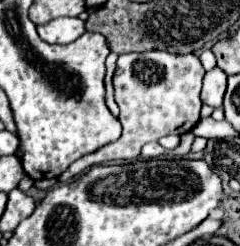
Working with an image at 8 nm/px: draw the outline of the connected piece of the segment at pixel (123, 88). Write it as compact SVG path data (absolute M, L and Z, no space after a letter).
M147 51L147 53L125 53L117 59L117 69L113 77L115 101L121 109L119 119L123 123L123 135L89 153L75 163L71 163L58 180L69 182L74 177L85 173L97 163L117 161L117 159L135 159L141 153L141 147L149 141L159 141L165 135L183 135L199 123L201 111L201 79L205 69L197 55L173 55L167 51Z

